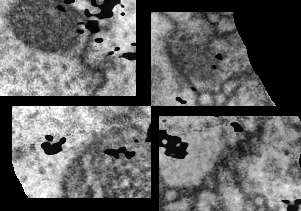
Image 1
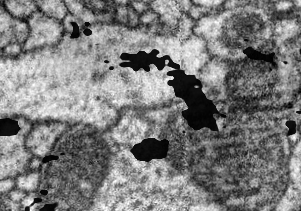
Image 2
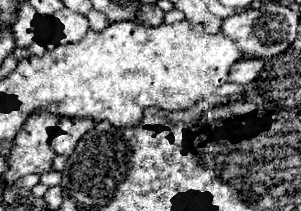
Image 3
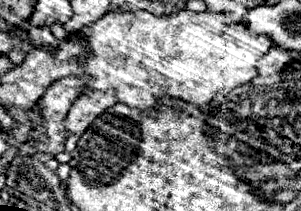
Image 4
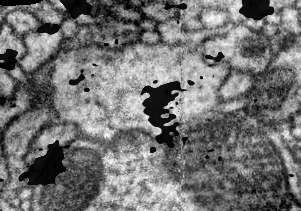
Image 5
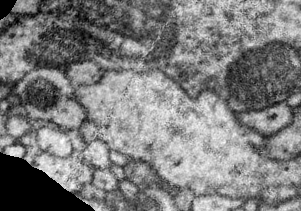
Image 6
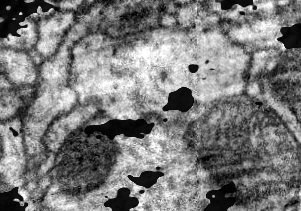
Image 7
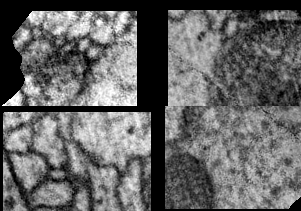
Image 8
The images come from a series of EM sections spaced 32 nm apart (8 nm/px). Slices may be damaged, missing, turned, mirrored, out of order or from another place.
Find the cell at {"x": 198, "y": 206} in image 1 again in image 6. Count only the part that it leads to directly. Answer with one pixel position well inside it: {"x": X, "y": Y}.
{"x": 79, "y": 72}

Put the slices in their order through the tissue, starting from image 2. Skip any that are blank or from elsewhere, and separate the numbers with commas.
2, 3, 6, 4, 5, 8, 7, 1

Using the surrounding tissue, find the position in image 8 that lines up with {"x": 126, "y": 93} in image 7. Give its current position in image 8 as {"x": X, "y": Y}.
{"x": 142, "y": 124}

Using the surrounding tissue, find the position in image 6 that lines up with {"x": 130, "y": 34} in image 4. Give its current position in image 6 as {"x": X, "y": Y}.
{"x": 189, "y": 165}

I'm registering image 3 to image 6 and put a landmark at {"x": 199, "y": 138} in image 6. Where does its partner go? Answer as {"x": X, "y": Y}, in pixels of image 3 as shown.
{"x": 118, "y": 78}

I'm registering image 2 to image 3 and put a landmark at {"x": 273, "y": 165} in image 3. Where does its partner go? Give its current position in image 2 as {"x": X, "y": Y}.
{"x": 249, "y": 165}

